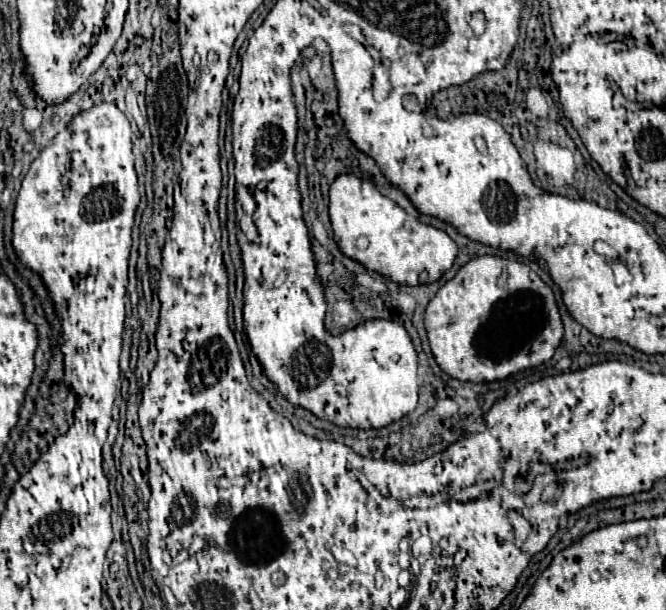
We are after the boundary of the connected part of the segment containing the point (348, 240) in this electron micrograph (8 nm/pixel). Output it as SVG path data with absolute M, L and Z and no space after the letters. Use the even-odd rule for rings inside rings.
M343 173L331 183L329 217L335 241L347 257L401 285L419 285L421 271L427 271L429 281L437 281L447 269L451 269L457 257L457 245L443 229L431 227L405 213L395 201L381 195L375 183L363 181L353 173ZM361 235L369 239L365 251L355 245Z

